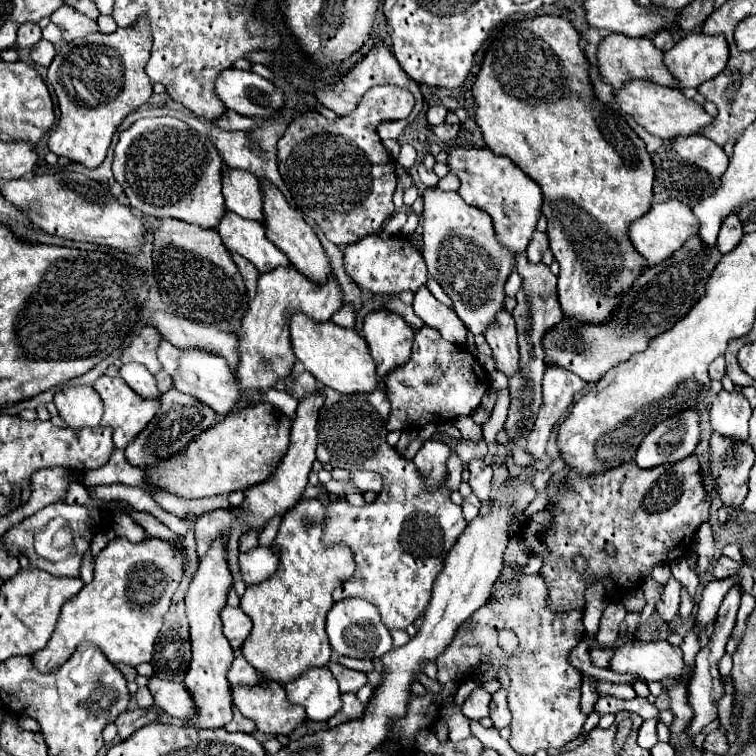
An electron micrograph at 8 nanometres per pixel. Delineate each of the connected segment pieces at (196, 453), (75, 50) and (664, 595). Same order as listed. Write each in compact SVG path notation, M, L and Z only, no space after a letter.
M257 403L229 413L215 427L203 431L193 443L175 455L175 459L167 459L167 463L159 463L159 467L151 467L151 471L147 471L147 481L163 491L187 499L229 495L267 481L277 471L287 447L289 417L271 403Z
M145 17L137 19L137 23L127 29L117 29L111 35L91 33L83 39L75 39L75 41L63 45L57 51L53 63L49 65L49 71L47 71L47 79L55 89L55 95L59 101L59 111L61 111L55 131L51 131L51 135L49 135L49 149L55 155L67 157L89 169L95 169L103 163L109 143L111 143L117 127L121 125L121 121L131 111L135 111L143 103L147 103L149 97L153 95L151 81L145 73L149 53L151 53L151 29L149 29L149 21Z
M671 577L663 587L661 587L661 595L655 603L655 609L659 613L659 617L663 621L671 621L677 611L679 611L679 597L681 597L681 583Z

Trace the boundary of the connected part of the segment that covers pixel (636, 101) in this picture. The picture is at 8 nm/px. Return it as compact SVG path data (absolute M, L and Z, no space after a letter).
M631 81L627 83L623 89L617 91L617 103L621 107L623 113L631 115L639 125L643 125L651 135L661 137L663 141L671 143L677 137L687 137L687 135L695 135L701 133L707 125L713 123L713 117L693 99L687 99L679 89L671 87L661 87L655 85L651 81Z

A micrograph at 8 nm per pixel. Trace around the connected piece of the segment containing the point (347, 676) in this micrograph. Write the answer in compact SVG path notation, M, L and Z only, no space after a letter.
M335 659L329 663L329 669L331 669L333 677L337 679L341 693L357 693L367 683L367 675L363 671L351 671L351 669L335 663Z

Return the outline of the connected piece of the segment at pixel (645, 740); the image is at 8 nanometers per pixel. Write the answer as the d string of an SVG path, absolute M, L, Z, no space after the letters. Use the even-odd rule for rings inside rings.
M643 721L643 725L639 727L639 737L637 743L643 749L651 749L657 743L657 721Z

